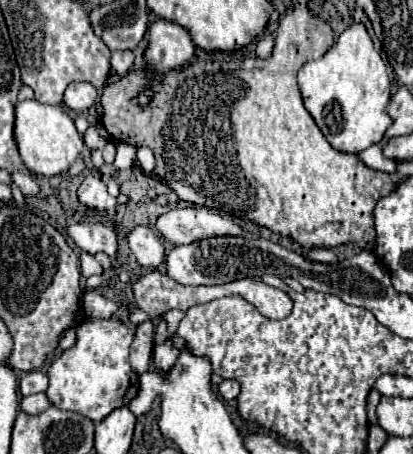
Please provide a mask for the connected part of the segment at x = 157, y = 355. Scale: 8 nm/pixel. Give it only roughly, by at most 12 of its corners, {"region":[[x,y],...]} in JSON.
{"region":[[170,340],[154,346],[152,360],[156,370],[170,370],[178,360]]}

